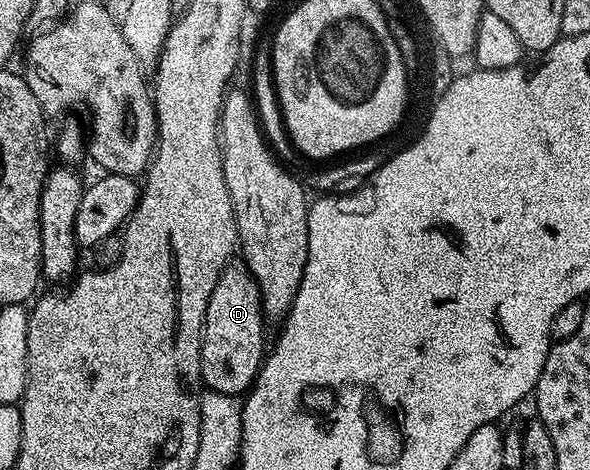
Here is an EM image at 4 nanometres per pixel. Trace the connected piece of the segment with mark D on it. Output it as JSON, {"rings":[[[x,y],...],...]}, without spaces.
{"rings":[[[232,259],[217,278],[217,286],[213,286],[213,294],[209,298],[207,307],[207,322],[203,337],[203,353],[201,354],[201,366],[203,367],[203,382],[210,391],[239,396],[246,393],[255,383],[255,376],[263,367],[265,359],[265,344],[263,348],[263,303],[261,302],[261,290],[242,259]]]}

